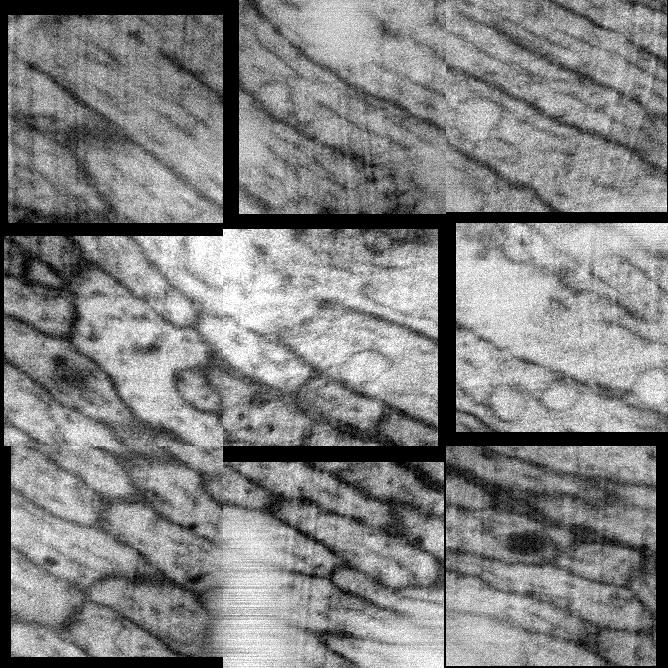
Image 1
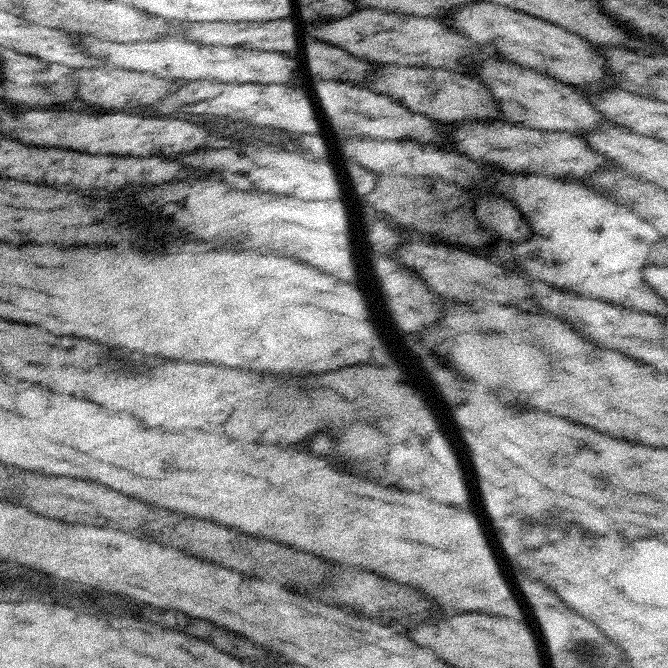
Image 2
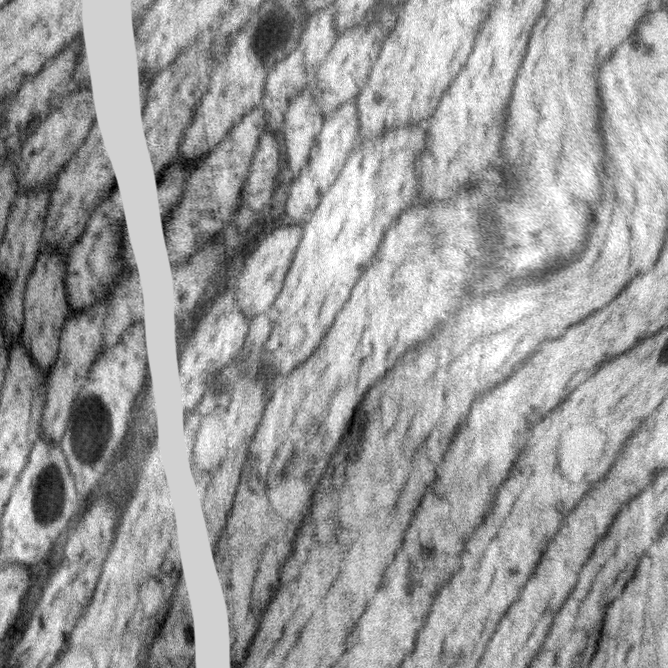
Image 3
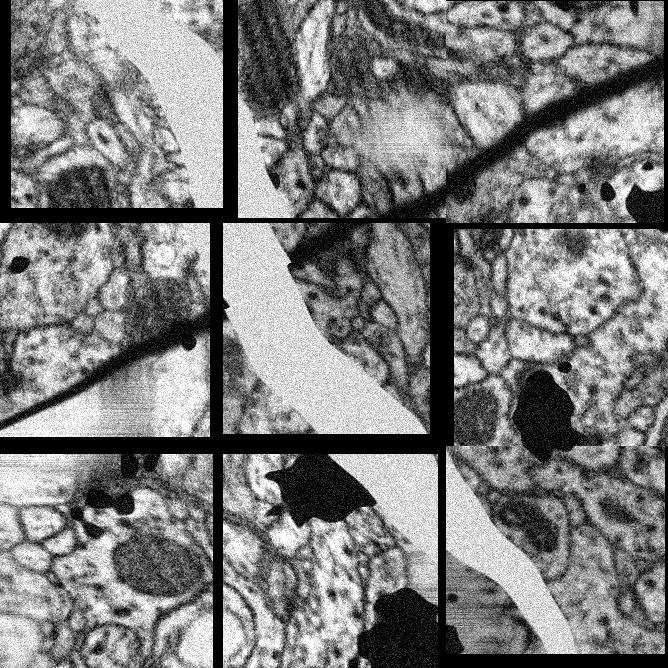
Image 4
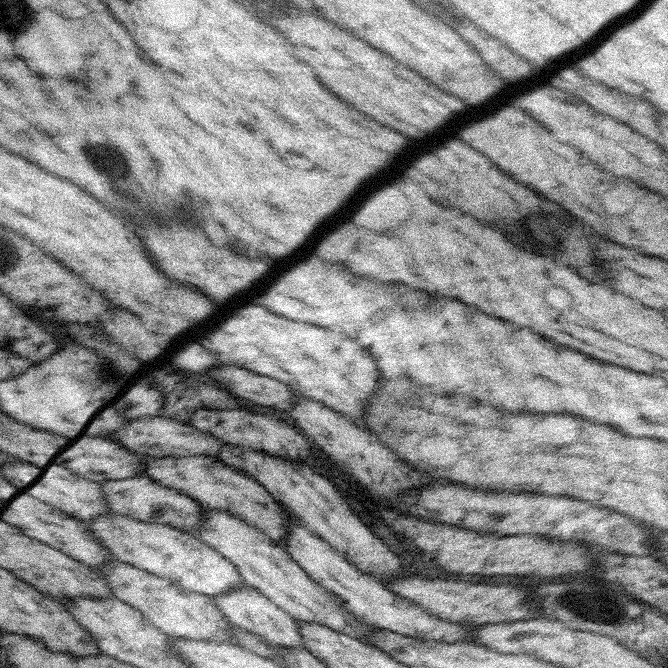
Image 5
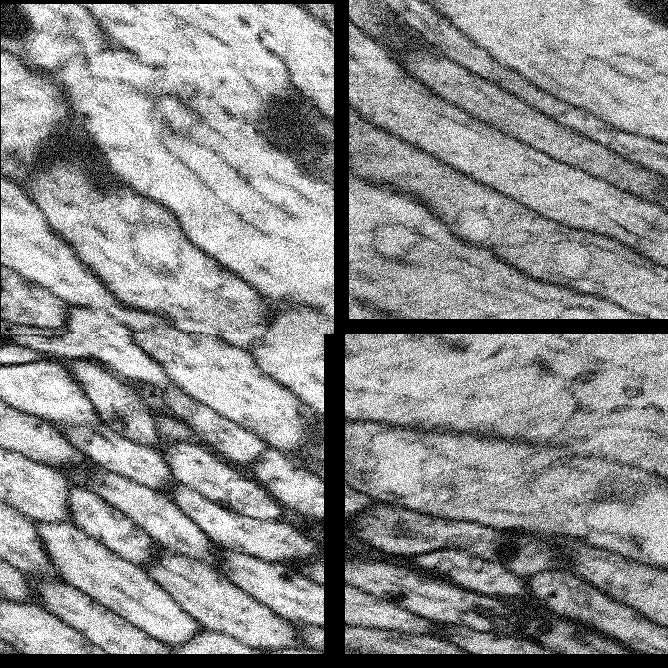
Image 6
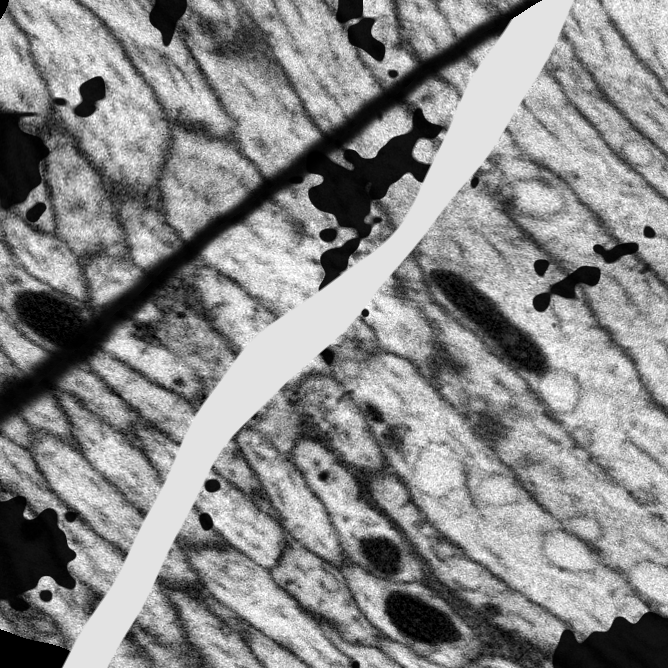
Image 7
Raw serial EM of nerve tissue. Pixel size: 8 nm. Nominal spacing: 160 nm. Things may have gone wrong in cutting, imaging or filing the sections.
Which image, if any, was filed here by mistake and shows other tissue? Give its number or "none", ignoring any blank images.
4

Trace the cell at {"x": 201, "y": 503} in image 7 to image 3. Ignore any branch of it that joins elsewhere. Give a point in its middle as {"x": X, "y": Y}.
{"x": 44, "y": 308}

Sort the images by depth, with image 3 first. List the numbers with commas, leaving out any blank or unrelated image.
3, 7, 1, 2, 5, 6

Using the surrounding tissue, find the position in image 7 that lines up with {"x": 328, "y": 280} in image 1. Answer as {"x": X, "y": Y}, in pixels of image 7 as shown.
{"x": 293, "y": 231}

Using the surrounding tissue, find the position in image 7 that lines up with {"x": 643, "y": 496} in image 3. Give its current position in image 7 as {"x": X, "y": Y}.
{"x": 601, "y": 68}

